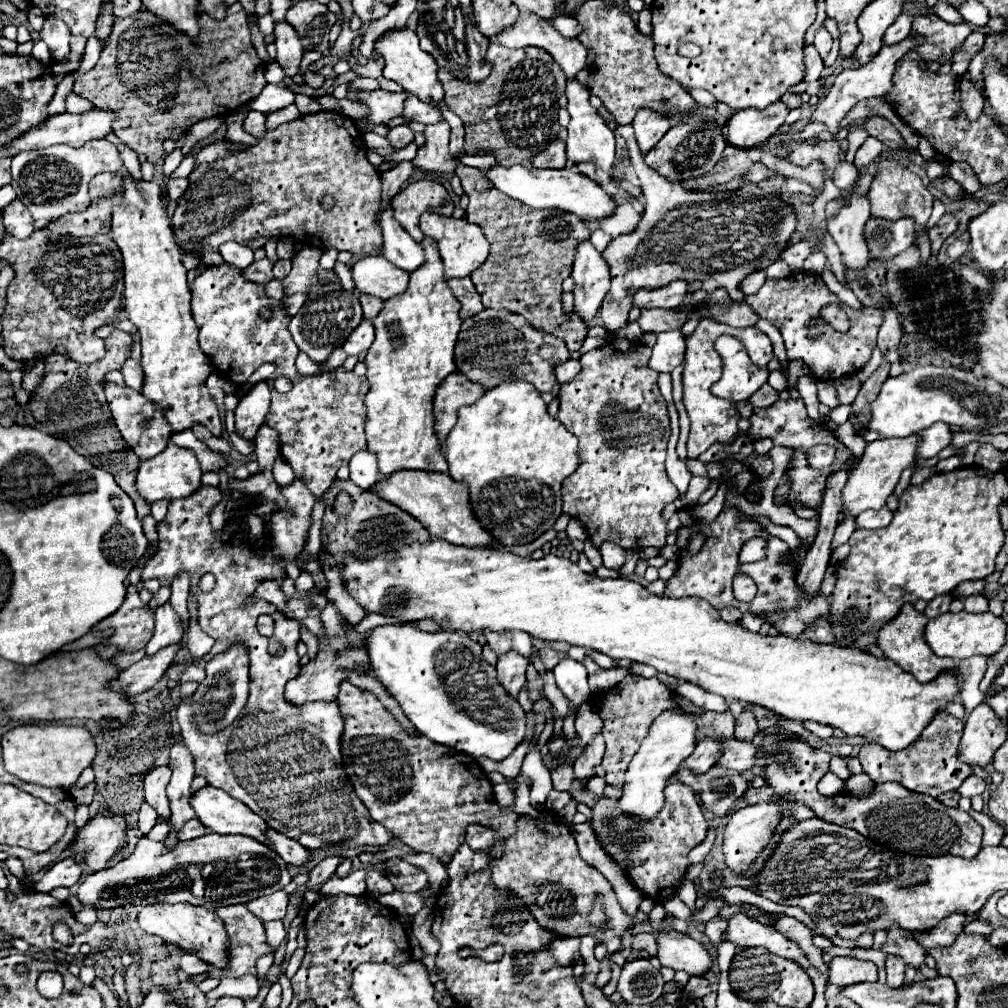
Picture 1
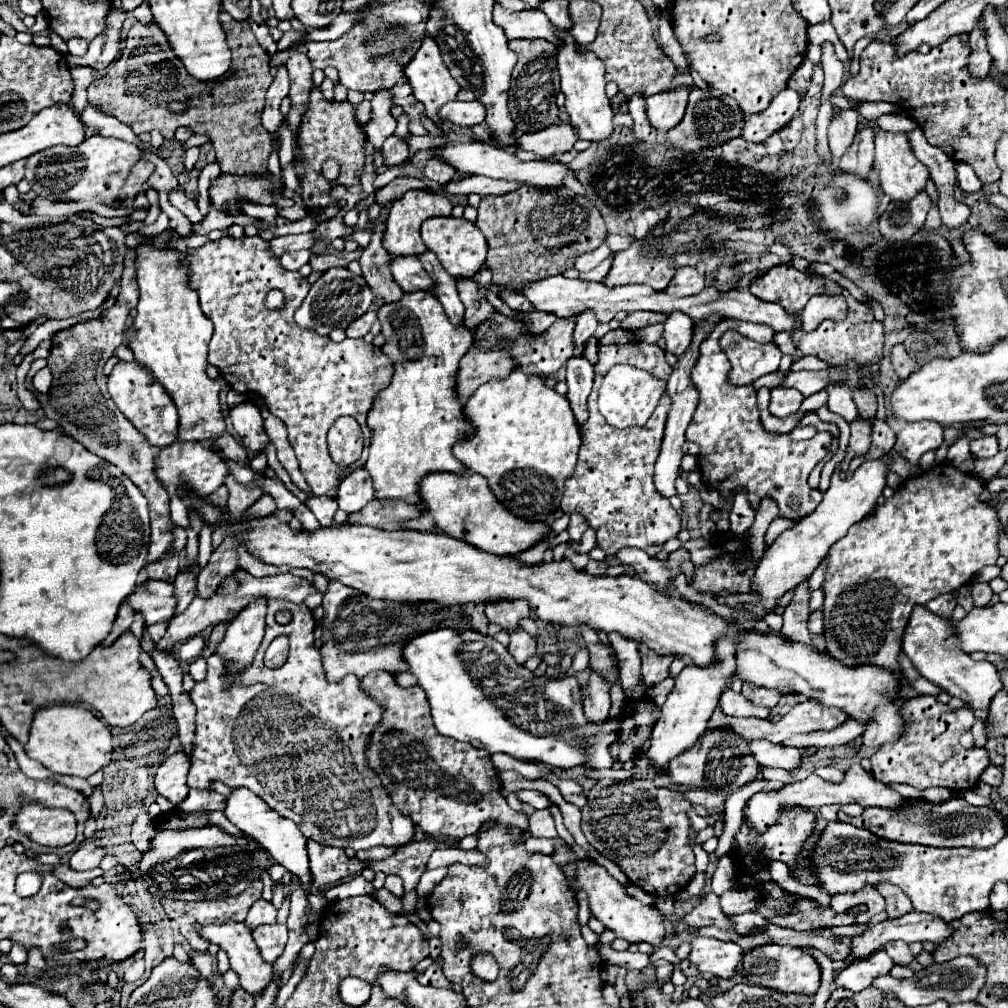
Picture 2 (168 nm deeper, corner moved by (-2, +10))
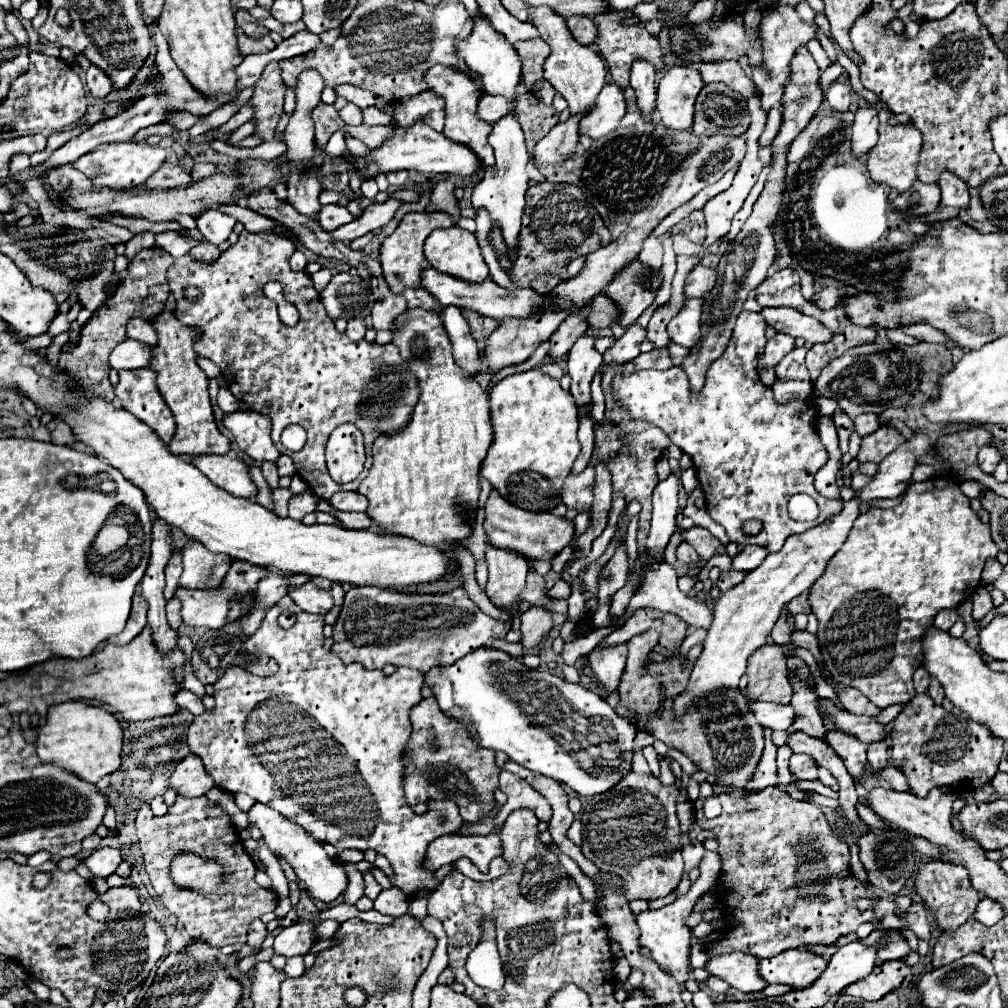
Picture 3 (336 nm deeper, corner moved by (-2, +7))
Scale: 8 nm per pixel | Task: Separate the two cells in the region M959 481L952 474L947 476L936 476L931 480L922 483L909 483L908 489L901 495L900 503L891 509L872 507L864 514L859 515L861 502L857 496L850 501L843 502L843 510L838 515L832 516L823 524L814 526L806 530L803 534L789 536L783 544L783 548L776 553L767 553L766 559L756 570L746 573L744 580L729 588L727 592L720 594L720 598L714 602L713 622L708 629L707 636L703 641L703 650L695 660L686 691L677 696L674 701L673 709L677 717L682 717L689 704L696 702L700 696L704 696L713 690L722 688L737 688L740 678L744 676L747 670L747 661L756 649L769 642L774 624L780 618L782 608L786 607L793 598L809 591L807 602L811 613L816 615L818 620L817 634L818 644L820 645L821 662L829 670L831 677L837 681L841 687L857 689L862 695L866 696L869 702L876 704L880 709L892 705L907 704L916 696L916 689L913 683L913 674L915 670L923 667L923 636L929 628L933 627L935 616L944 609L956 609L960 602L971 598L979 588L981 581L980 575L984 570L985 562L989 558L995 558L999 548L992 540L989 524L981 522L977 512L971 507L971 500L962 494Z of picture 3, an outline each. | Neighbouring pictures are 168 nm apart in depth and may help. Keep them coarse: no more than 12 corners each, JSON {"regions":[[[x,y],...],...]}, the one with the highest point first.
{"regions":[[[952,474],[872,507],[810,587],[821,662],[880,709],[999,548]],[[859,516],[789,536],[713,603],[677,717],[737,688],[782,608],[810,590]]]}

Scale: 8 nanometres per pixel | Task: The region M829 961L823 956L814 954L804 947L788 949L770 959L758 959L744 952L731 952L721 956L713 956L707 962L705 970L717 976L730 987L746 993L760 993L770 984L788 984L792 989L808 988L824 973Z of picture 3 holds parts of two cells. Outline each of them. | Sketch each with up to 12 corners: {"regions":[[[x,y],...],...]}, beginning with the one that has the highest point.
{"regions":[[[804,947],[760,959],[768,984],[808,988],[829,961]],[[744,952],[713,956],[705,970],[730,987],[760,993],[760,959]]]}

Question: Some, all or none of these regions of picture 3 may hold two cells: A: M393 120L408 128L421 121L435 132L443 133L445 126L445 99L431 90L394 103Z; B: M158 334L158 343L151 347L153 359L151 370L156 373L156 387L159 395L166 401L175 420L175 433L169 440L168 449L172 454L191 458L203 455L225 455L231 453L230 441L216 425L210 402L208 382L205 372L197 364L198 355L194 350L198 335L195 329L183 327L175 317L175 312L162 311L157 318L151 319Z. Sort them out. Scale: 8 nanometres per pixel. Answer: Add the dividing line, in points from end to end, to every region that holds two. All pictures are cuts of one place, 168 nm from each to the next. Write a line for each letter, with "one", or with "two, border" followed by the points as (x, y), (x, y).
A: one
B: one

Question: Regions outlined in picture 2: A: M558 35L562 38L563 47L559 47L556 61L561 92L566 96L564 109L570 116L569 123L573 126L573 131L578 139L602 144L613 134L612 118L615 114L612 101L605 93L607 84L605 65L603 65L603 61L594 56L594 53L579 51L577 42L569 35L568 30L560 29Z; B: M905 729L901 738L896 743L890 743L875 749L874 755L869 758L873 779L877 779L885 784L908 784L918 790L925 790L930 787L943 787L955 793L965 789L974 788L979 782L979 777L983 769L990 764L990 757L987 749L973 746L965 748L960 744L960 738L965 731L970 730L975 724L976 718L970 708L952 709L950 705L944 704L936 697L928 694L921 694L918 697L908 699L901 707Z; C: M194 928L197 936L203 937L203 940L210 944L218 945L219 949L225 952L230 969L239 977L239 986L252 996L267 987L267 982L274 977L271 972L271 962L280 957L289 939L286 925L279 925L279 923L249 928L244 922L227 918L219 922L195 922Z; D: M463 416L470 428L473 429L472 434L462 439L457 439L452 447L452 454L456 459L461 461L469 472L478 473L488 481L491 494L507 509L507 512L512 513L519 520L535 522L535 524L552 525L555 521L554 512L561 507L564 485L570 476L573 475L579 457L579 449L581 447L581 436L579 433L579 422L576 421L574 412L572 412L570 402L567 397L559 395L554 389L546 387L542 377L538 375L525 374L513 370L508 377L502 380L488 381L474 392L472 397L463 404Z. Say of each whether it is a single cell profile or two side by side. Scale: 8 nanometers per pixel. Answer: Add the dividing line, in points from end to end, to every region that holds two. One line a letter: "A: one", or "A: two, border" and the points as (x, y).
A: one
B: one
C: two, border (250, 928), (250, 934), (257, 946), (258, 954), (270, 963)
D: one

